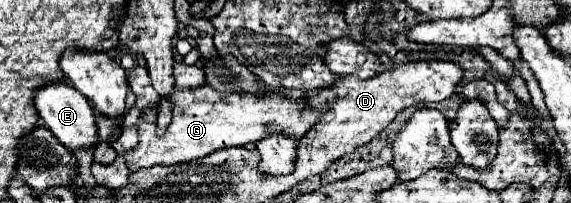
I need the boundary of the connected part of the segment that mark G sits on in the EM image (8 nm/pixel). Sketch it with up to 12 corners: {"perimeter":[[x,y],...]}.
{"perimeter":[[130,69],[140,119],[130,171],[200,159],[266,133],[302,137],[318,121],[302,99],[170,93],[172,123],[148,69]]}

